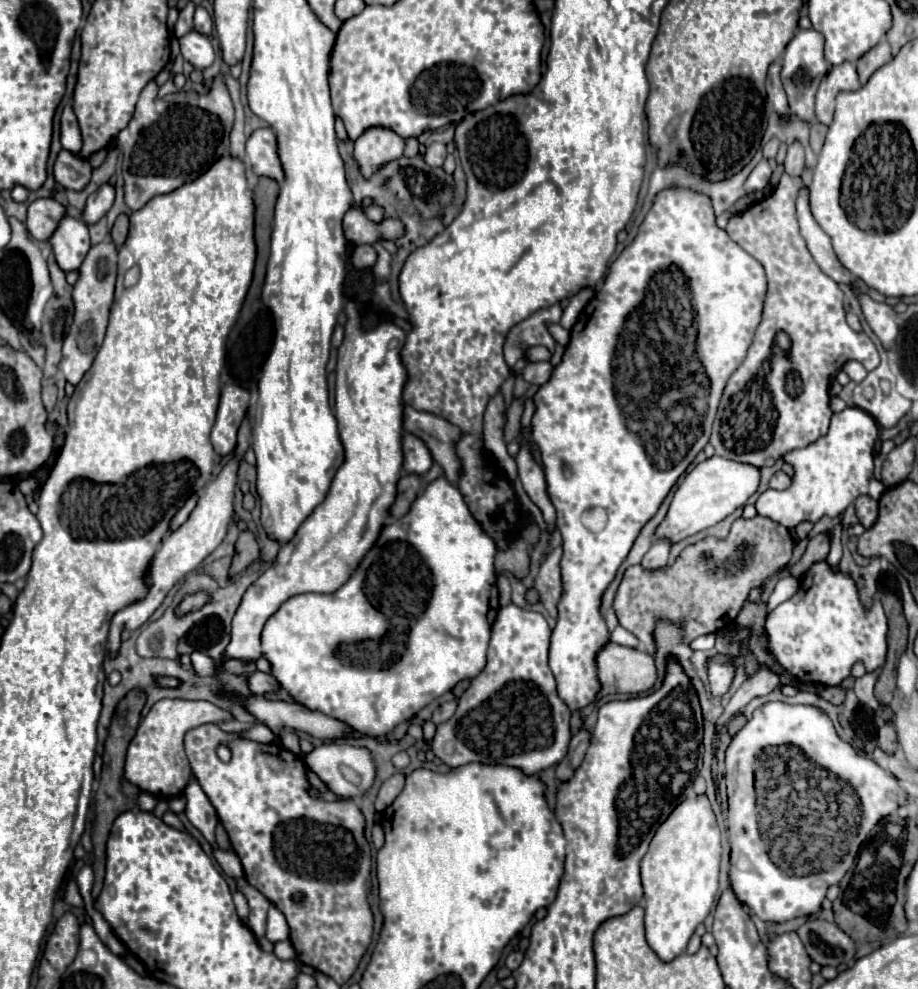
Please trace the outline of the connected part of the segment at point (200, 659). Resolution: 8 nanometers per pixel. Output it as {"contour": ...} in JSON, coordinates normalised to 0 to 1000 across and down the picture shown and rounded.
{"contour":[[[212,658],[207,662],[207,666],[214,681],[218,681],[218,684],[231,684],[233,681],[233,669],[224,663],[223,659]]]}

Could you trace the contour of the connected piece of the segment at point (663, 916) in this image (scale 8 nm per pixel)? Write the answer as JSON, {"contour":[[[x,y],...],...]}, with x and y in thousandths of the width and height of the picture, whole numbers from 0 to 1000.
{"contour":[[[754,805],[745,809],[734,821],[721,831],[721,835],[715,839],[708,859],[699,868],[697,873],[697,885],[702,896],[702,920],[704,920],[704,952],[715,963],[715,967],[721,973],[730,973],[736,967],[745,965],[749,950],[754,948],[760,934],[767,932],[771,922],[778,916],[780,902],[782,902],[782,884],[784,884],[784,839],[778,827],[778,821],[773,817],[773,811],[769,805]]]}

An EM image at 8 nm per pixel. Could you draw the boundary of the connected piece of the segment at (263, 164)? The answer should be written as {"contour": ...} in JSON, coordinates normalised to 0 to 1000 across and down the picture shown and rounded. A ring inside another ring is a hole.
{"contour":[[[281,129],[268,144],[268,156],[279,178],[309,184],[309,174],[301,156],[301,140],[294,129]]]}

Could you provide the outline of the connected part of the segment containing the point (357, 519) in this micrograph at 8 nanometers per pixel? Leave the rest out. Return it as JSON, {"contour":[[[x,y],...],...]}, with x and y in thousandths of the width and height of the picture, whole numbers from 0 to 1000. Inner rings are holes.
{"contour":[[[379,305],[377,317],[379,326],[375,346],[368,352],[364,398],[364,419],[375,451],[375,467],[353,508],[331,526],[322,542],[305,552],[296,574],[268,597],[253,627],[253,649],[246,655],[246,663],[251,665],[277,669],[285,663],[283,639],[288,629],[316,603],[368,597],[410,548],[423,514],[429,508],[431,487],[438,479],[438,392],[442,374],[436,366],[436,354],[442,336],[425,326],[412,326],[403,338],[397,336],[386,305]]]}

